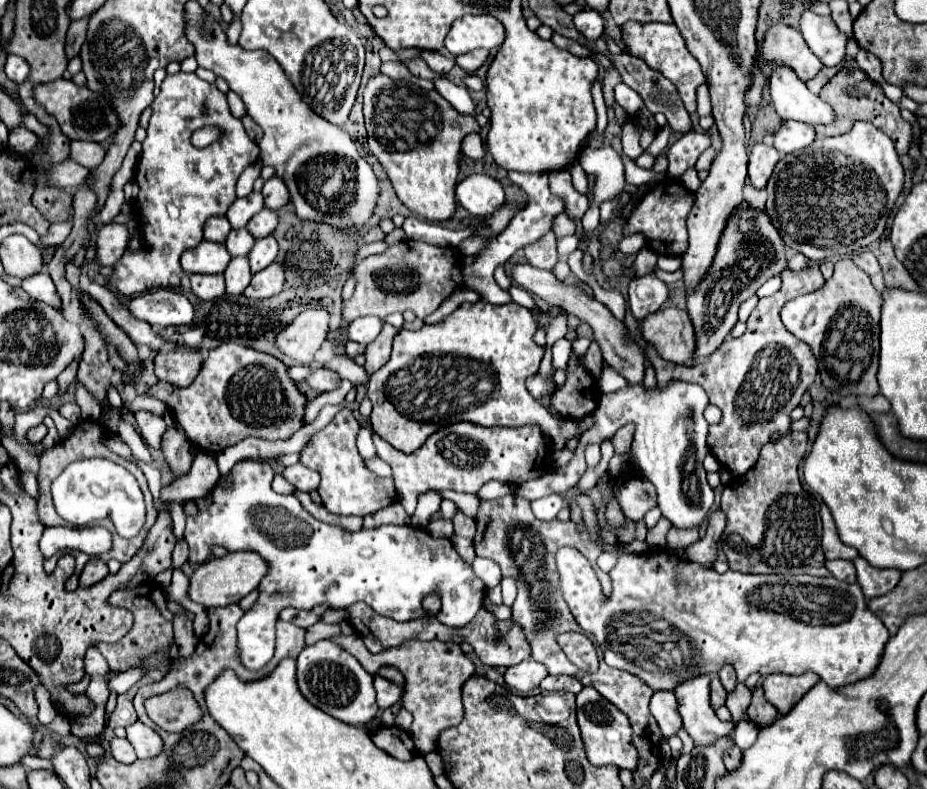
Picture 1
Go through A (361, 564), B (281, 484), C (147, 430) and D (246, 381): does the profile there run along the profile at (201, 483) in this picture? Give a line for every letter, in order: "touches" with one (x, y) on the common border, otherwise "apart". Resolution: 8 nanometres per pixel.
A: touches (203, 495)
B: apart
C: apart
D: touches (206, 452)

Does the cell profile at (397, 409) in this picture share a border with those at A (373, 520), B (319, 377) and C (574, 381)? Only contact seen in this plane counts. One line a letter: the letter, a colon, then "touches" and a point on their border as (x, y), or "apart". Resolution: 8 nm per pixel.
A: apart
B: apart
C: touches (569, 417)

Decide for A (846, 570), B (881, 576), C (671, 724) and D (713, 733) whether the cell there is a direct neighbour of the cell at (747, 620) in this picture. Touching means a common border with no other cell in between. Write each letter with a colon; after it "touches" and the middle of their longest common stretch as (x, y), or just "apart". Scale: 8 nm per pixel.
A: touches (841, 580)
B: touches (862, 590)
C: touches (664, 689)
D: touches (691, 676)

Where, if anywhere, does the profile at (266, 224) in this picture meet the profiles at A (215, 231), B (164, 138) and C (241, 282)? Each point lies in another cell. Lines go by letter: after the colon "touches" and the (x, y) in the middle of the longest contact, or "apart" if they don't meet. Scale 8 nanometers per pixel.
A: apart
B: apart
C: apart

